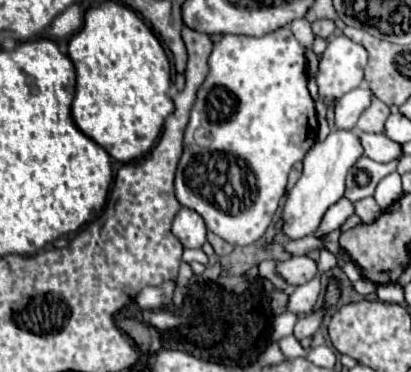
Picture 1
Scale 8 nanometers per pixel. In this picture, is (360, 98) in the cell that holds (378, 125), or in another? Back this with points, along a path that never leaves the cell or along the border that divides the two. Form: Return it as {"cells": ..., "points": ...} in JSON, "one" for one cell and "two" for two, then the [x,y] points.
{"cells":"two","points":[[356,130],[358,120],[360,119],[362,112],[364,112],[364,110],[366,110],[366,108],[371,104],[371,97],[373,95]]}

